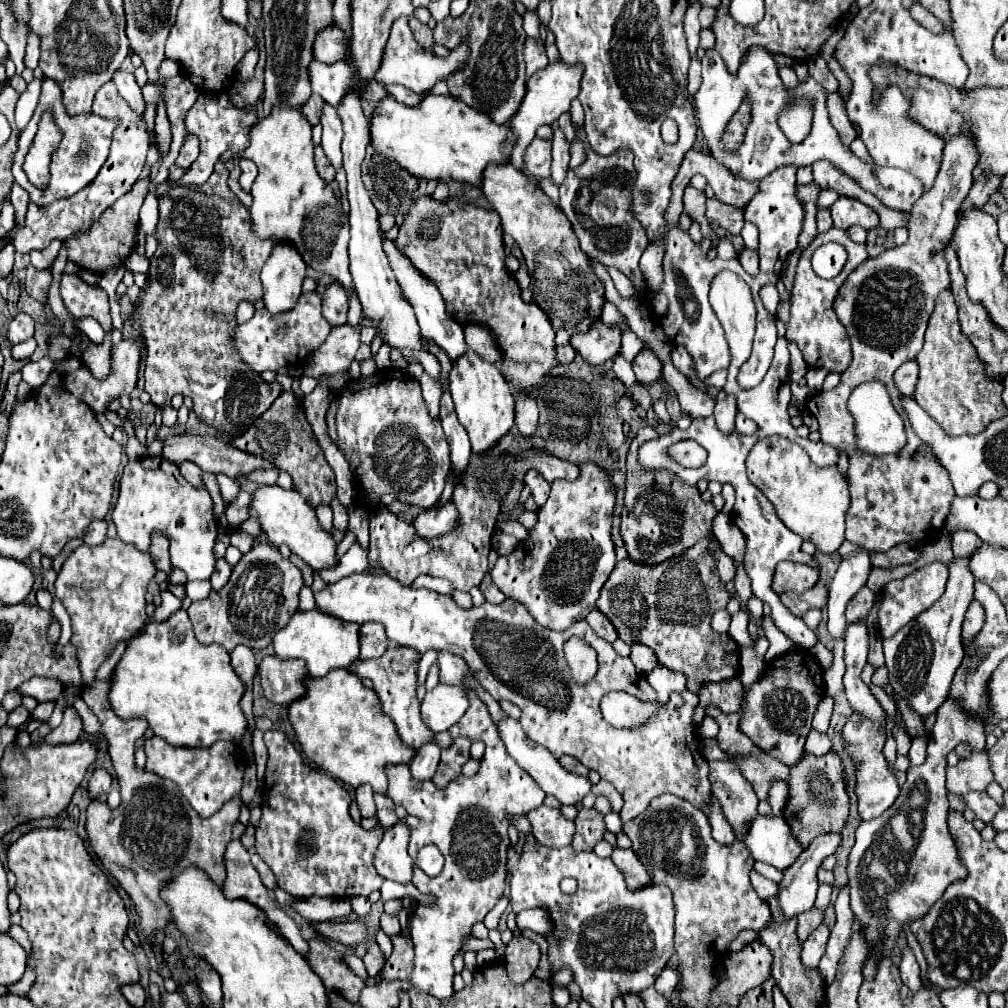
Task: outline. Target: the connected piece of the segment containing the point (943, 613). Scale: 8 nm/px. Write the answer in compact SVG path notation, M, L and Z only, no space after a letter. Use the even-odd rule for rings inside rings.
M955 558L949 564L947 590L935 602L933 608L919 614L913 622L903 626L895 636L883 640L885 666L889 670L889 684L897 696L907 700L909 708L921 718L937 712L947 700L951 678L963 660L961 624L965 610L973 600L973 574L969 570L969 558Z

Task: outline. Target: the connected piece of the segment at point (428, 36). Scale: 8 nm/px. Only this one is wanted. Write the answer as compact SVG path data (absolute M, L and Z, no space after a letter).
M411 16L409 26L411 26L411 32L419 44L423 44L425 48L433 46L433 30L427 24L419 24L419 20L415 16Z

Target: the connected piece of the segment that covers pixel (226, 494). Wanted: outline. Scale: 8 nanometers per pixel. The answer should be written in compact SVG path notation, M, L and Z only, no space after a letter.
M217 474L216 479L220 487L224 506L227 507L236 499L237 494L240 491L240 487L234 479L229 478L225 474Z

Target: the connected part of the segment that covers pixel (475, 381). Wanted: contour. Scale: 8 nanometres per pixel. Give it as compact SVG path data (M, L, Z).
M467 350L467 354L453 364L449 374L449 392L455 404L455 414L469 434L473 454L485 454L511 430L515 418L515 400L511 386L499 372L497 364L487 364L473 350Z

